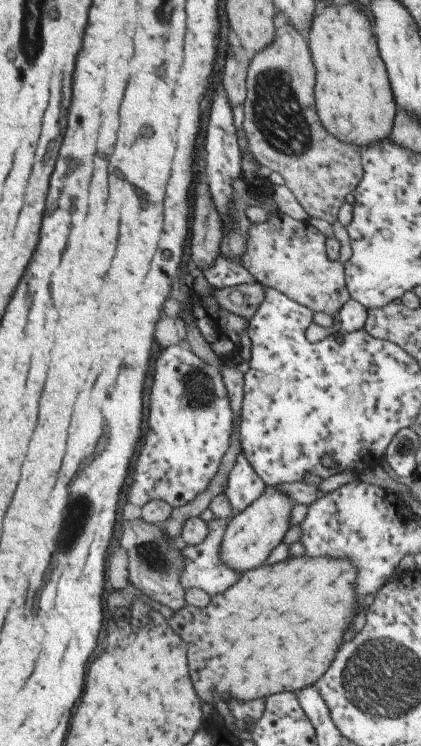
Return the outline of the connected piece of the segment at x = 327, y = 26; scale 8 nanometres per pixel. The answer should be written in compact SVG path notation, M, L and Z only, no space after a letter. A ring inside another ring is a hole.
M336 1L326 5L312 20L306 37L316 70L315 107L324 130L346 144L356 144L356 148L368 148L388 139L393 130L397 108L386 66L380 58L376 36L372 32L372 19L367 10L357 2L340 4Z

